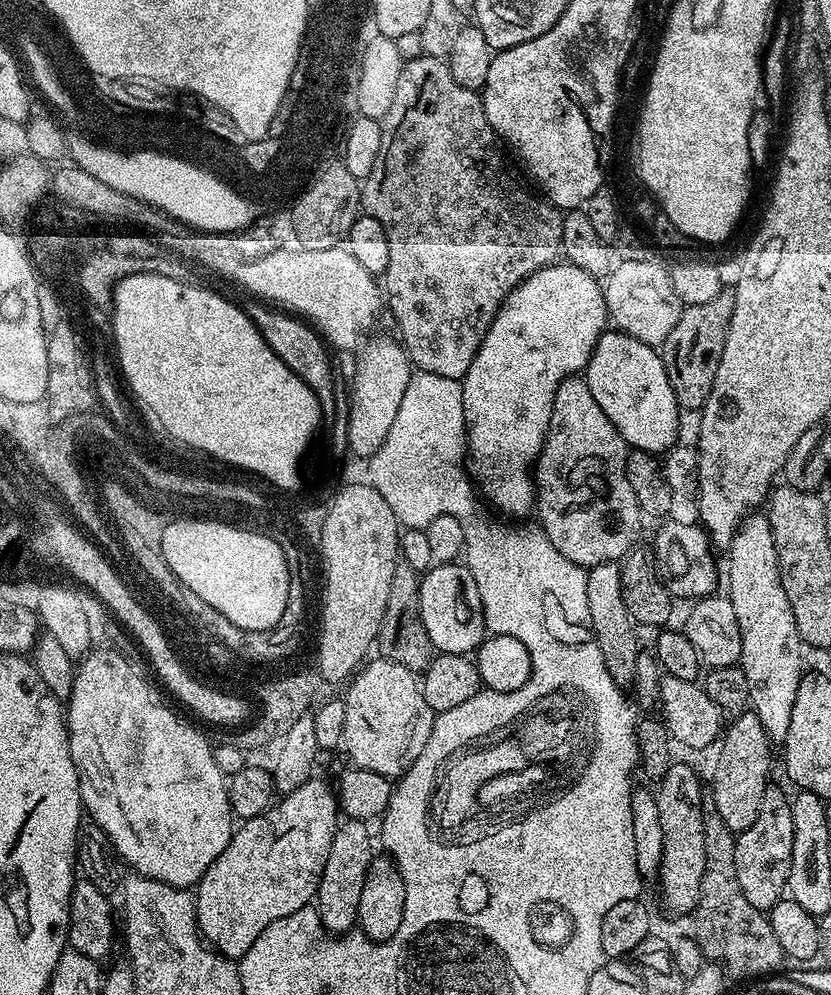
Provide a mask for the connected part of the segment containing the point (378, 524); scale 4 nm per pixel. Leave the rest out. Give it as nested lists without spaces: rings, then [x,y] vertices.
[[[348,482],[344,486],[346,490],[336,500],[336,504],[333,504],[327,528],[324,528],[324,548],[328,548],[328,612],[325,613],[325,640],[318,649],[317,666],[321,670],[321,678],[325,685],[343,685],[369,659],[368,651],[371,648],[373,651],[377,643],[382,618],[386,614],[390,578],[394,578],[394,570],[401,559],[402,528],[394,510],[390,510],[386,498],[382,498],[382,494],[378,494],[378,490],[368,482]]]

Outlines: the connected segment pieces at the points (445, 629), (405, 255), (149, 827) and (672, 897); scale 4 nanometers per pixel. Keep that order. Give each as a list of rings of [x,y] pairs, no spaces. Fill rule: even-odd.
[[[463,563],[436,564],[421,575],[420,617],[437,653],[472,654],[486,639],[478,582],[474,582],[474,574]]]
[[[419,56],[406,60],[402,66],[402,74],[398,74],[398,87],[394,89],[394,102],[390,102],[390,110],[386,110],[381,123],[382,147],[378,149],[378,162],[374,162],[374,170],[362,181],[360,203],[363,211],[382,222],[382,230],[386,242],[390,246],[390,262],[382,277],[382,292],[386,297],[386,308],[392,311],[396,319],[398,339],[404,345],[409,360],[421,372],[442,374],[442,378],[454,378],[463,381],[470,370],[470,362],[474,362],[474,354],[478,354],[478,346],[482,346],[482,338],[490,330],[502,302],[524,279],[538,270],[555,264],[562,256],[562,222],[564,212],[556,205],[548,203],[539,195],[531,196],[514,177],[508,173],[500,152],[496,149],[498,137],[486,118],[486,110],[481,93],[475,88],[467,88],[454,82],[454,74],[450,74],[447,63],[433,56]]]
[[[97,647],[89,651],[75,665],[74,675],[72,677],[72,693],[68,695],[66,701],[66,723],[68,726],[68,745],[70,746],[70,758],[74,758],[74,766],[78,770],[78,782],[80,783],[80,803],[83,811],[92,815],[91,823],[96,825],[105,832],[109,842],[115,849],[115,854],[123,863],[128,863],[132,867],[133,873],[141,876],[149,876],[158,882],[166,882],[175,888],[191,889],[199,884],[200,879],[206,874],[206,870],[226,850],[234,831],[234,817],[232,808],[228,805],[228,789],[220,786],[214,789],[211,794],[198,788],[195,791],[189,786],[188,782],[192,781],[194,774],[203,776],[202,780],[208,784],[211,782],[211,776],[218,772],[220,766],[216,761],[216,756],[212,753],[212,748],[208,745],[208,740],[192,724],[187,724],[182,717],[176,712],[171,712],[164,705],[164,700],[132,669],[132,664],[120,652],[111,652],[108,648]]]
[[[674,762],[666,770],[664,779],[659,781],[654,795],[658,802],[658,819],[662,826],[662,862],[658,869],[660,896],[672,912],[691,913],[696,907],[702,886],[702,870],[706,870],[706,834],[704,833],[704,810],[700,796],[700,776],[688,764]]]

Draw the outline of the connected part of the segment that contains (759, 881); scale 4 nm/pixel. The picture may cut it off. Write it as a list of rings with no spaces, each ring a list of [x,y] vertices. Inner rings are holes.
[[[769,783],[768,789],[762,794],[762,806],[758,810],[758,818],[754,818],[751,826],[746,826],[736,837],[734,846],[734,867],[738,870],[738,883],[742,885],[742,894],[762,913],[767,913],[780,900],[785,899],[790,874],[790,858],[794,846],[794,818],[792,817],[792,802],[789,793],[784,793],[776,785]]]

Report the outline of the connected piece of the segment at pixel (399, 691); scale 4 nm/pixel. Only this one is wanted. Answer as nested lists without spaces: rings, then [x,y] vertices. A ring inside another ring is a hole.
[[[372,658],[351,677],[347,688],[348,693],[343,693],[342,696],[345,704],[342,748],[348,751],[348,756],[352,759],[349,761],[357,768],[374,770],[374,774],[382,774],[389,778],[403,776],[410,770],[410,766],[414,766],[418,754],[422,754],[422,746],[430,742],[430,734],[434,730],[437,718],[437,713],[433,712],[430,706],[426,706],[426,698],[420,689],[417,673],[393,660]]]

